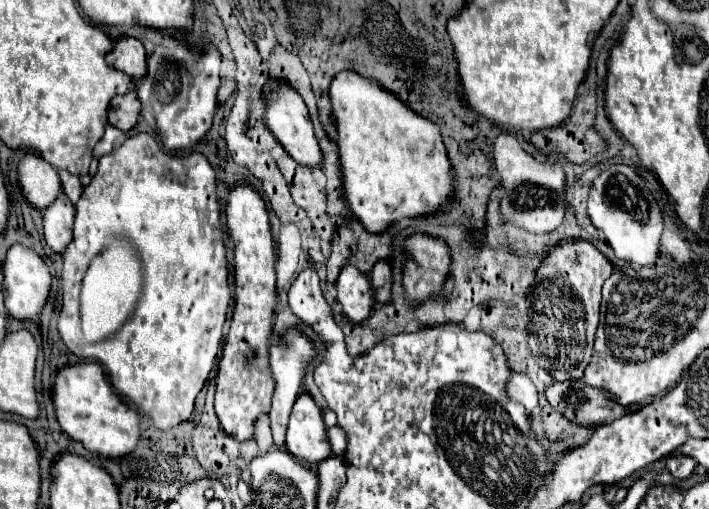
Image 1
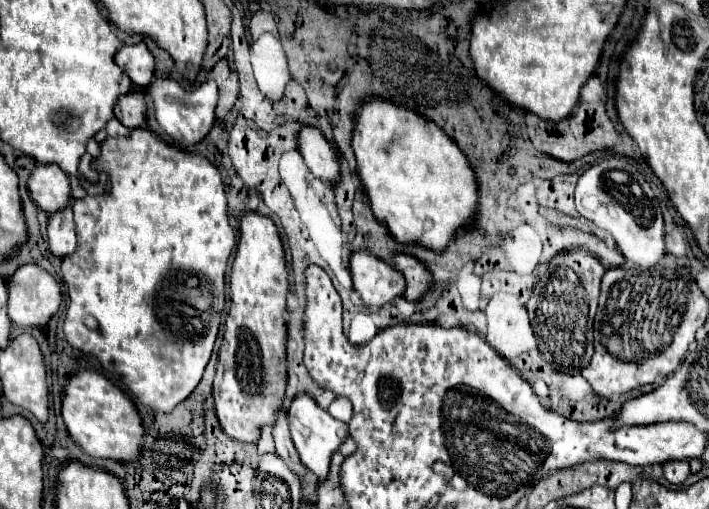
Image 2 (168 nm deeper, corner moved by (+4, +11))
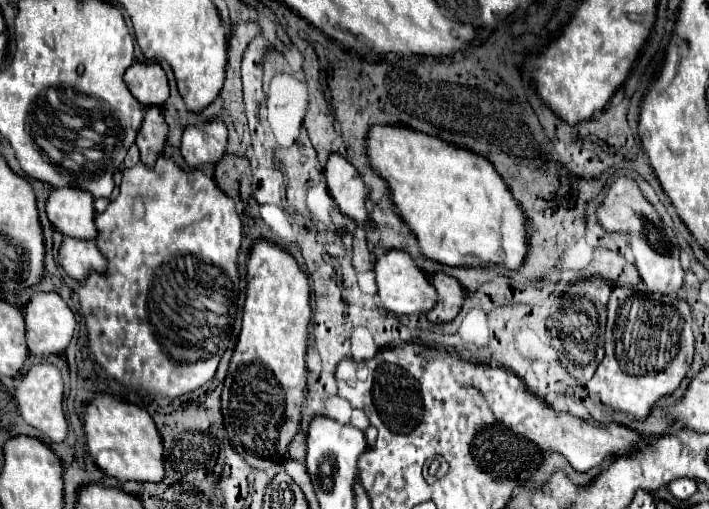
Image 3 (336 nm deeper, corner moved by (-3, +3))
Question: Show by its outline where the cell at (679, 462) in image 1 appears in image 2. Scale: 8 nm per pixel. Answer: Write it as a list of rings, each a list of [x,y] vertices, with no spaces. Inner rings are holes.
[[[667,461],[663,463],[663,475],[669,483],[683,483],[689,477],[689,463],[687,461]]]

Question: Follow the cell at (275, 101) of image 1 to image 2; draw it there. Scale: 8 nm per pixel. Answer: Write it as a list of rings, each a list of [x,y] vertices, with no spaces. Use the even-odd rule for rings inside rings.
[[[303,127],[299,133],[299,153],[303,155],[309,171],[325,181],[337,183],[339,179],[339,159],[333,145],[315,127]]]

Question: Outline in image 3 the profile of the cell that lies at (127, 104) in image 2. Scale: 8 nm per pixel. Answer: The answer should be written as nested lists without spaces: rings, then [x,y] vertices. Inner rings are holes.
[[[148,107],[144,121],[136,135],[136,145],[140,149],[140,159],[146,165],[152,165],[166,143],[166,123],[160,107]]]

